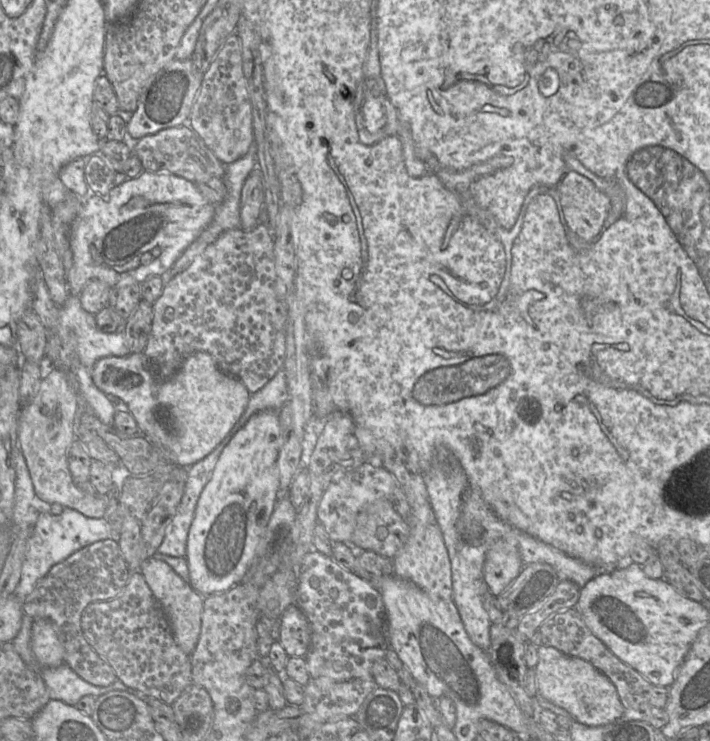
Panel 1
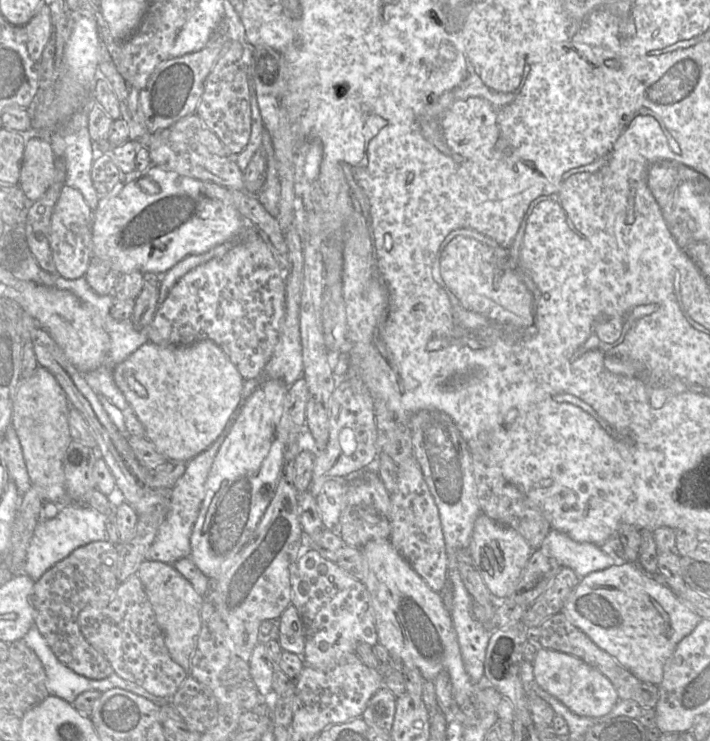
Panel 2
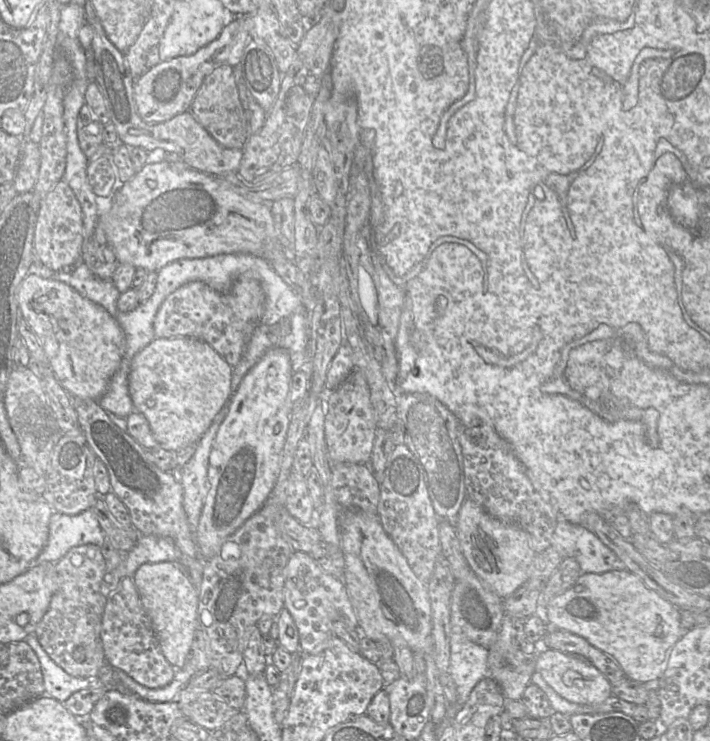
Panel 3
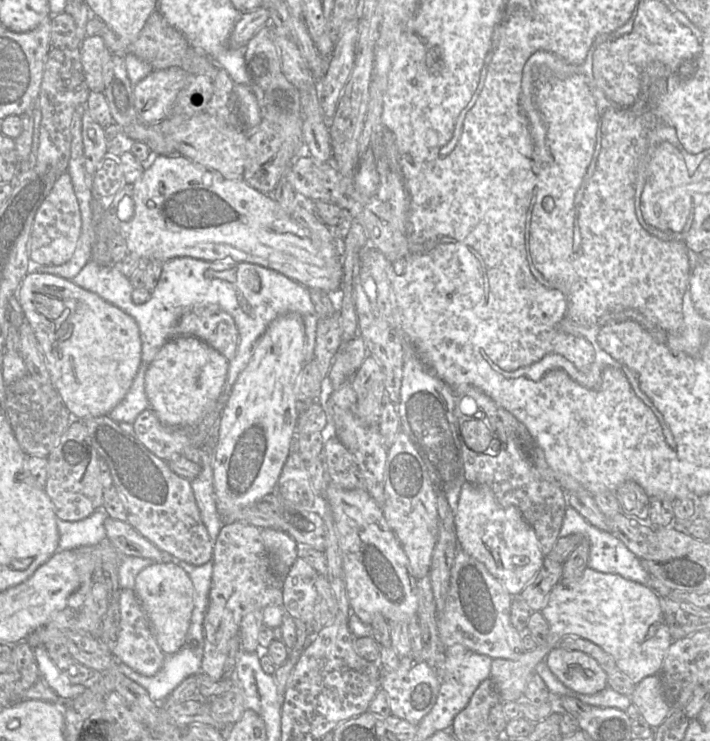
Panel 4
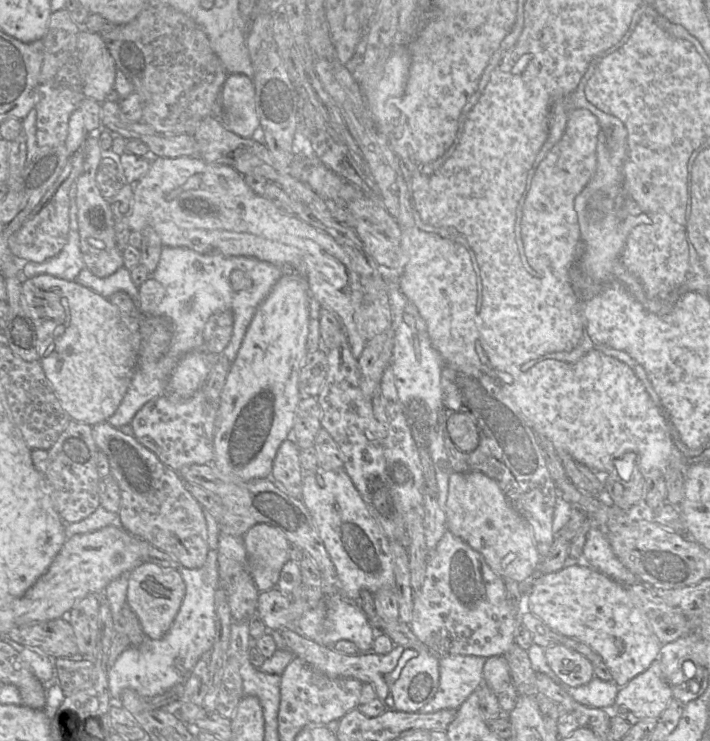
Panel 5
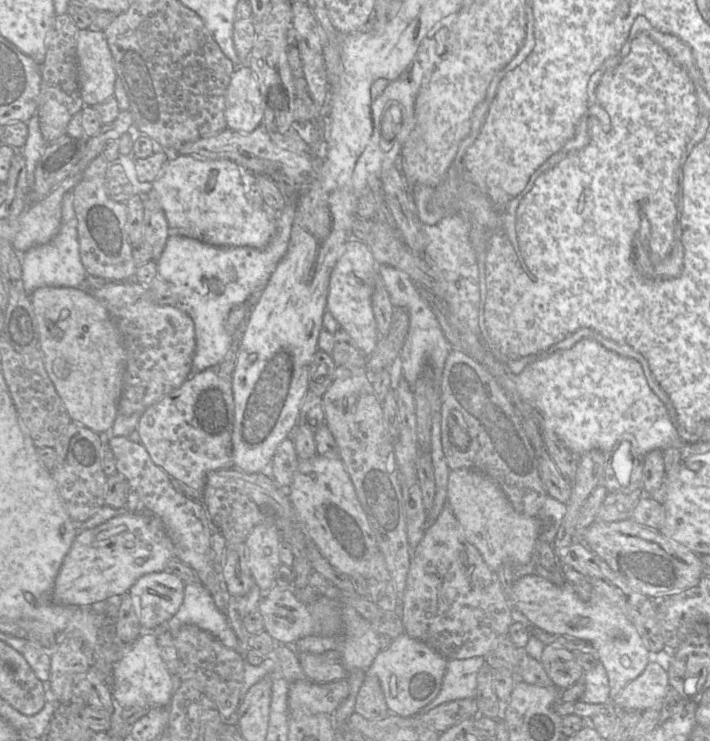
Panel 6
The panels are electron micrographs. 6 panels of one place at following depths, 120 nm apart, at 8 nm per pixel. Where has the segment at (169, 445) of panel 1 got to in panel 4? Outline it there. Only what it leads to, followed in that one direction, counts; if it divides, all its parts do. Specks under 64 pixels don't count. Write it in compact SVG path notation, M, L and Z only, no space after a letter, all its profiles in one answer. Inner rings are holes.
M194 336L171 338L159 350L145 374L149 407L164 425L185 428L195 426L220 396L228 366L229 361L222 354Z

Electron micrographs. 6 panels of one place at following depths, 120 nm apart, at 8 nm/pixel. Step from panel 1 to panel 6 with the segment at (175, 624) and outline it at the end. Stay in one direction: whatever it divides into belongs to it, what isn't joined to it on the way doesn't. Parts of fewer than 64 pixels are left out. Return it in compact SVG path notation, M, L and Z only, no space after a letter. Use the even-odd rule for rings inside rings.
M167 570L141 576L129 589L135 613L144 631L164 625L184 599L185 583Z

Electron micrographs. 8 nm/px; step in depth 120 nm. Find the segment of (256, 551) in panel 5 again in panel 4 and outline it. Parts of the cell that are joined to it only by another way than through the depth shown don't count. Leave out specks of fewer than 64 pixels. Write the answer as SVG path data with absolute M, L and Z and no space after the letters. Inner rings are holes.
M270 528L261 529L261 538L277 573L284 578L298 558L297 543L286 532Z

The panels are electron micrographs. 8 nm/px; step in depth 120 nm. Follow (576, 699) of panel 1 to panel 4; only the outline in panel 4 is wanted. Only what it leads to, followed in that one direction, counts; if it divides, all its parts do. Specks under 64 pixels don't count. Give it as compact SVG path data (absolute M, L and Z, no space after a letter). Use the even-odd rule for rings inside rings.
M557 646L545 658L551 672L569 689L593 695L608 686L607 674L591 656Z

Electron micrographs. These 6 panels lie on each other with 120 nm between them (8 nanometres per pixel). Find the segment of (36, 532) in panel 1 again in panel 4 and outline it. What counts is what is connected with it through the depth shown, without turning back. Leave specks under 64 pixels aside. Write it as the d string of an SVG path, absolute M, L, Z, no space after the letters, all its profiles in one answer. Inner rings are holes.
M96 510L80 521L64 521L57 518L59 532L58 550L73 550L83 546L95 546L106 541L104 521L107 515Z

